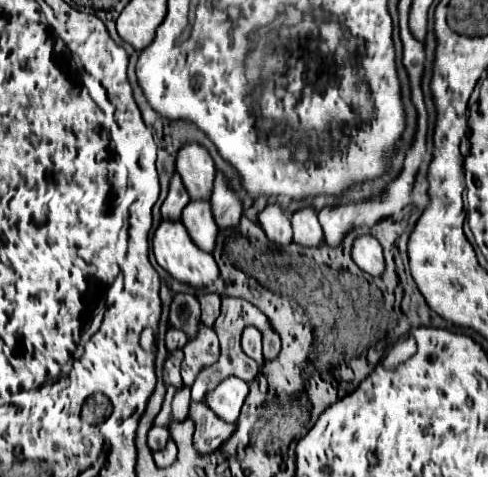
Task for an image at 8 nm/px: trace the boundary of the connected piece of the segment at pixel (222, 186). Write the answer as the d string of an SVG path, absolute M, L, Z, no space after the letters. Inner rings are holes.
M221 172L215 176L215 188L211 194L211 208L215 222L221 230L231 230L237 228L239 218L241 218L241 202L233 190L225 184L225 178Z

